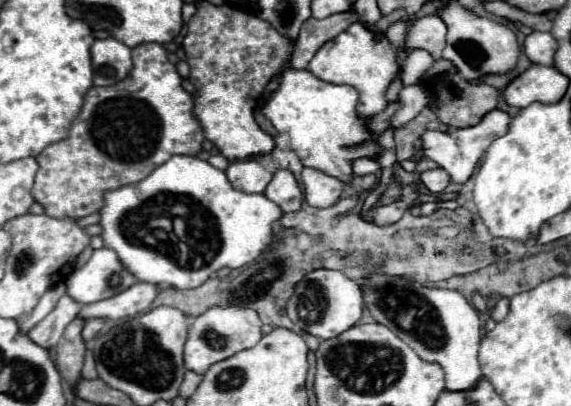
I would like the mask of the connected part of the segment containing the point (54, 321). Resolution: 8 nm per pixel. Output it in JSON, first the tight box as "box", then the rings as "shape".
{"box":[27,295,81,349],"shape":[[[69,295],[61,297],[57,307],[41,323],[37,323],[27,335],[41,347],[49,349],[57,345],[65,327],[79,315],[79,307],[81,303],[75,303],[75,299],[71,299]]]}

